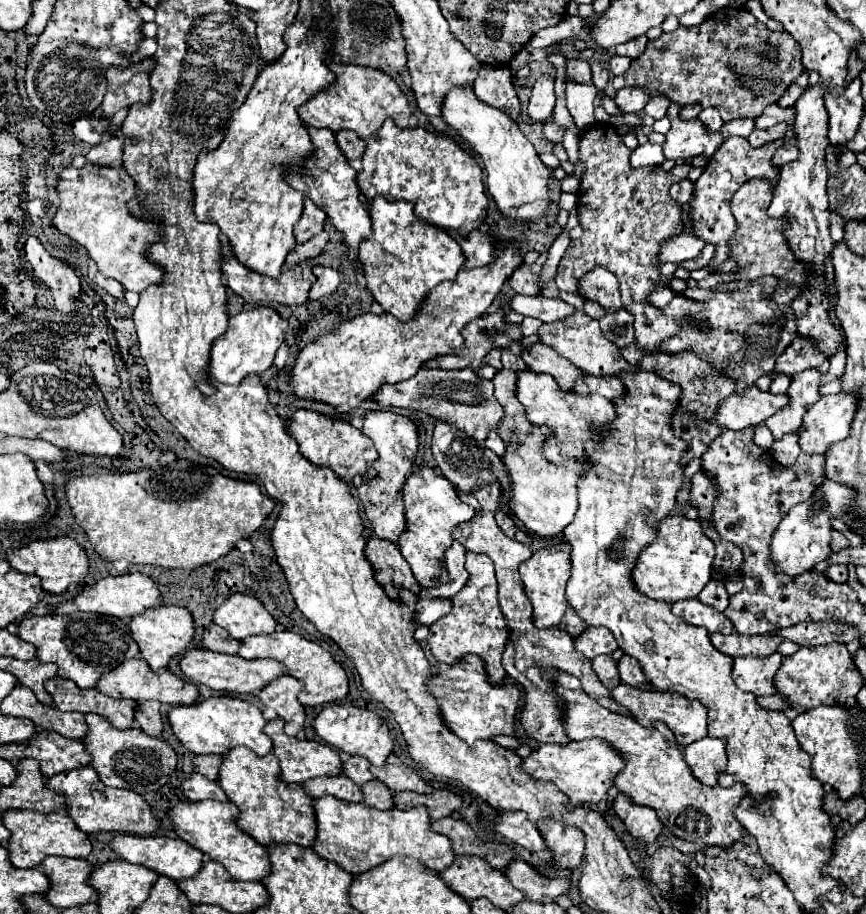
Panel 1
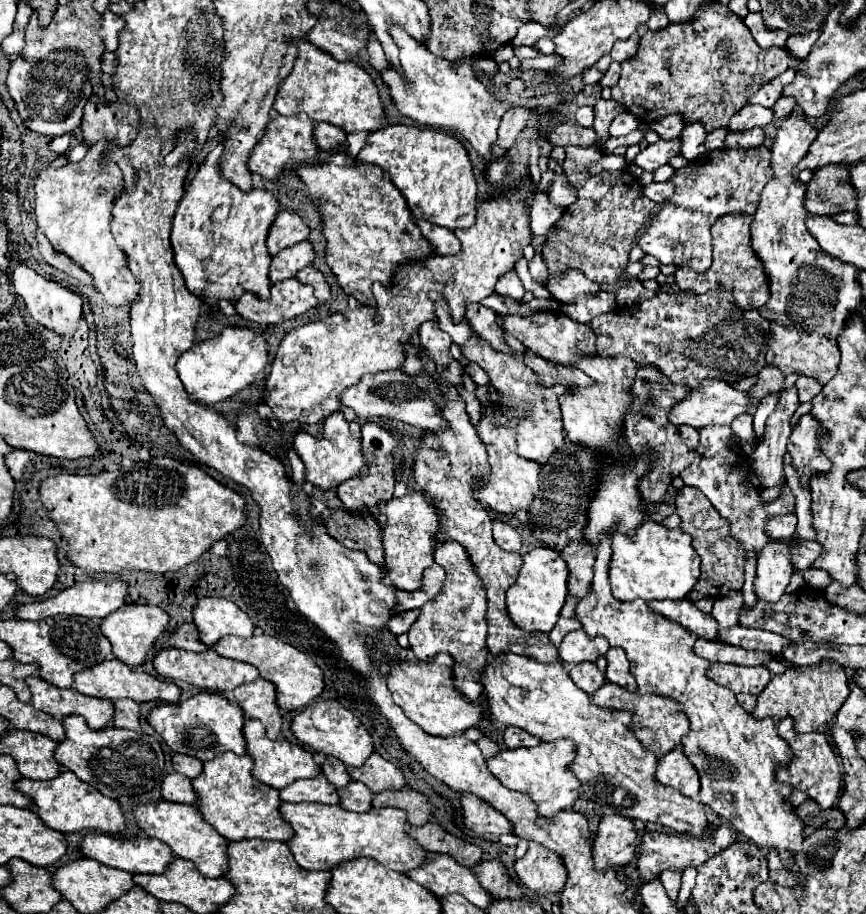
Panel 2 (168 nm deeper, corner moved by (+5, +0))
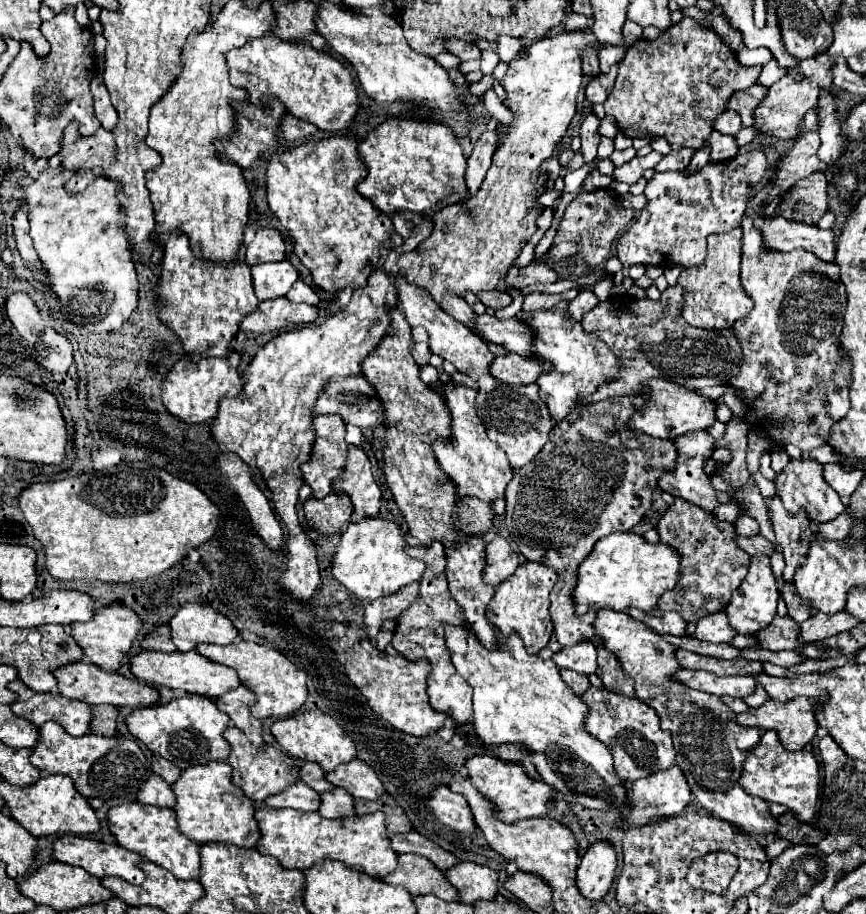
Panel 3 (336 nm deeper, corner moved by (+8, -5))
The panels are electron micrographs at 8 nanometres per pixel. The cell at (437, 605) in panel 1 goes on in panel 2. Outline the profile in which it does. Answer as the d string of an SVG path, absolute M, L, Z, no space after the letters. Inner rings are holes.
M408 611L408 613L398 613L396 617L392 617L386 625L386 629L392 633L392 635L402 635L406 633L410 627L412 627L412 621L418 617L420 613L418 611Z

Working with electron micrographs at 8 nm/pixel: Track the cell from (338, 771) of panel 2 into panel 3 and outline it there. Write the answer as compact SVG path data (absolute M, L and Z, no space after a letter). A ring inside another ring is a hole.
M305 762L303 766L301 766L301 778L303 778L303 782L307 782L311 788L315 788L317 792L329 792L329 790L333 790L335 786L331 784L331 782L325 782L325 772L321 770L321 766L317 766L315 762Z

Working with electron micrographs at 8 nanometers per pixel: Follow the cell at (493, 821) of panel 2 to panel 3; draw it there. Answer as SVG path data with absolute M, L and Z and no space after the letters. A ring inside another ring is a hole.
M441 786L441 788L433 790L429 806L431 806L433 814L449 828L453 828L457 832L475 832L477 824L473 822L469 802L465 800L463 794L455 794L447 786Z

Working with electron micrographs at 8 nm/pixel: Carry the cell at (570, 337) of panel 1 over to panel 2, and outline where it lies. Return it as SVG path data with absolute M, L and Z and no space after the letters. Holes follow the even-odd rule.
M538 311L534 315L504 315L502 317L502 329L504 333L516 337L526 349L534 351L546 361L568 365L572 357L588 357L588 353L594 353L594 341L596 335L590 329L590 325L580 325L572 321L570 317L564 317L560 311Z

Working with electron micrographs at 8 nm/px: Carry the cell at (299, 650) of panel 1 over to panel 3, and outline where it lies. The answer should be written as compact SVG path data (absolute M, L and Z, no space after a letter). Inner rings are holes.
M241 640L241 642L227 644L227 646L201 644L201 646L197 646L197 652L213 662L219 662L219 664L225 664L225 666L237 670L241 682L257 694L259 702L257 702L257 706L251 708L251 712L259 720L265 720L271 716L277 716L277 718L291 716L307 700L309 690L307 690L305 674L301 670L297 670L297 666L291 660L287 660L283 654L279 654L273 648Z

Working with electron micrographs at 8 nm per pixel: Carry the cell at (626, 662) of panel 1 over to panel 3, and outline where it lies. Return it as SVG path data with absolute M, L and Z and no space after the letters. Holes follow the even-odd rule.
M601 642L597 644L597 662L599 662L599 668L597 668L597 674L599 678L603 680L603 686L611 692L619 692L627 697L635 698L635 683L627 676L623 676L623 670L621 670L621 664L617 662L617 658L607 652Z

